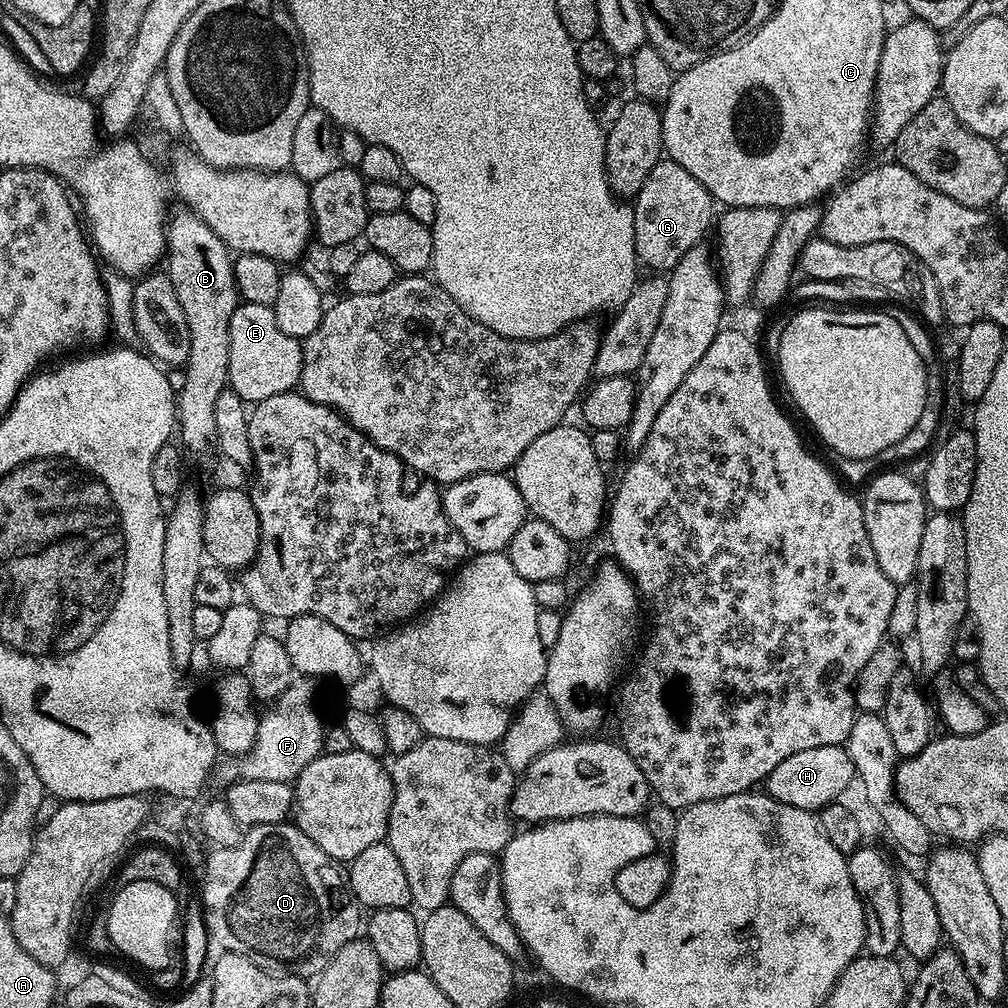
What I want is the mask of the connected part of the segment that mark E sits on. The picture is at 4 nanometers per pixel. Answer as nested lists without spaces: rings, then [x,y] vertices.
[[[237,303],[234,314],[230,314],[230,366],[228,367],[228,388],[236,392],[245,402],[274,398],[274,394],[291,392],[300,383],[304,349],[295,336],[285,334],[278,327],[274,310],[266,304]]]

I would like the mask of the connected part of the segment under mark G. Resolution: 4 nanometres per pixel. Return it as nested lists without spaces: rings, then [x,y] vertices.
[[[667,158],[660,159],[654,166],[654,170],[650,170],[650,174],[646,174],[646,182],[642,182],[642,190],[638,190],[632,204],[637,261],[643,267],[645,264],[646,267],[652,268],[648,270],[671,270],[682,258],[682,254],[686,254],[686,250],[701,243],[707,232],[709,235],[714,224],[712,208],[714,209],[712,195],[708,193],[706,186],[702,186],[702,182],[698,182],[698,178],[694,178],[694,174],[682,170],[682,166],[678,166],[678,162]]]

